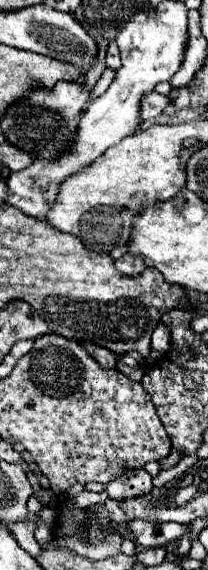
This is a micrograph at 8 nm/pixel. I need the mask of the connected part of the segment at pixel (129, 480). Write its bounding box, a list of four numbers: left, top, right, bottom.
[105,468,153,500]

